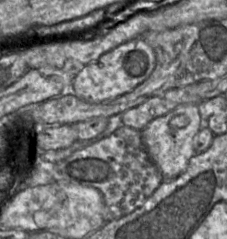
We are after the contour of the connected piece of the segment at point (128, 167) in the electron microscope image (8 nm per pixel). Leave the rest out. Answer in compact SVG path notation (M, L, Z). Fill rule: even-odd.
M121 126L110 136L75 151L71 156L56 164L50 163L49 167L50 175L53 177L52 183L72 183L98 189L104 198L105 222L119 219L141 207L163 181L160 170L151 160L144 147L141 131L127 126Z

